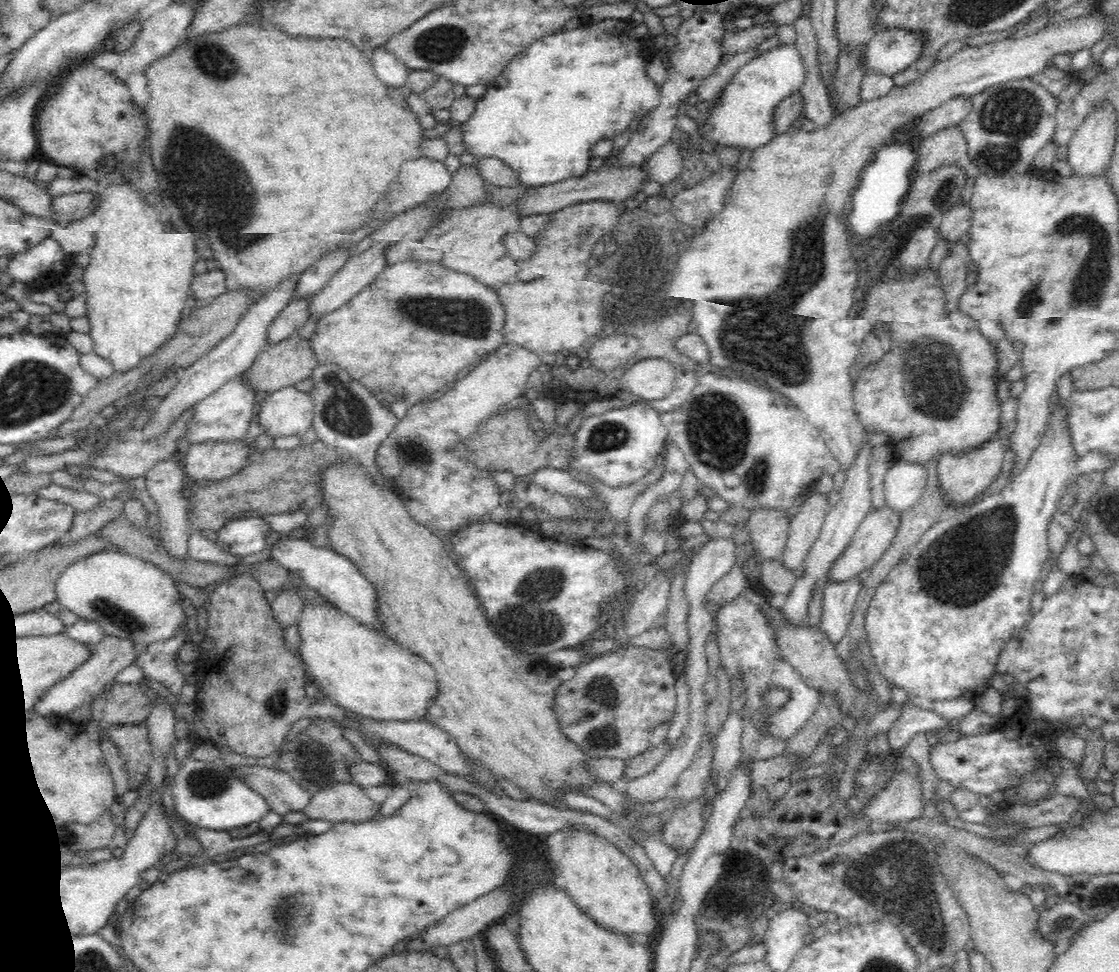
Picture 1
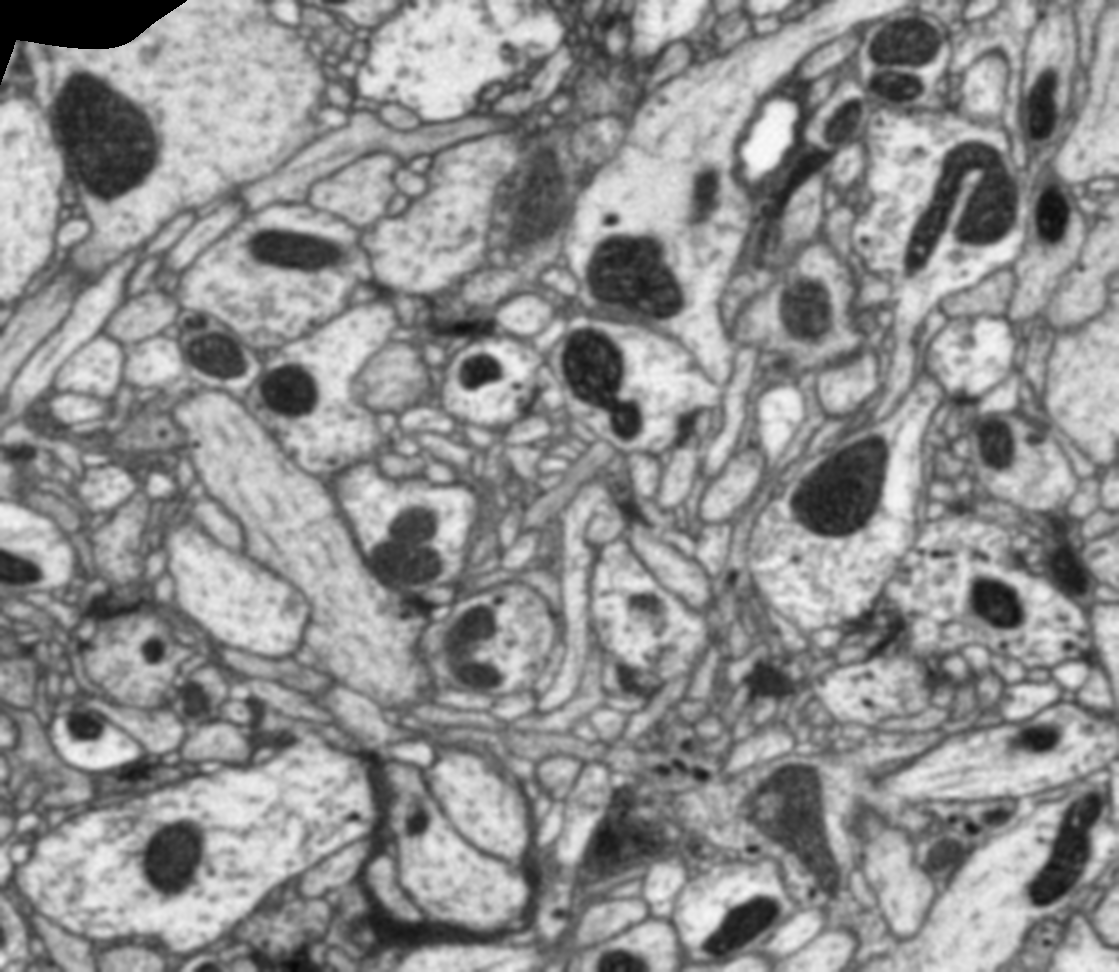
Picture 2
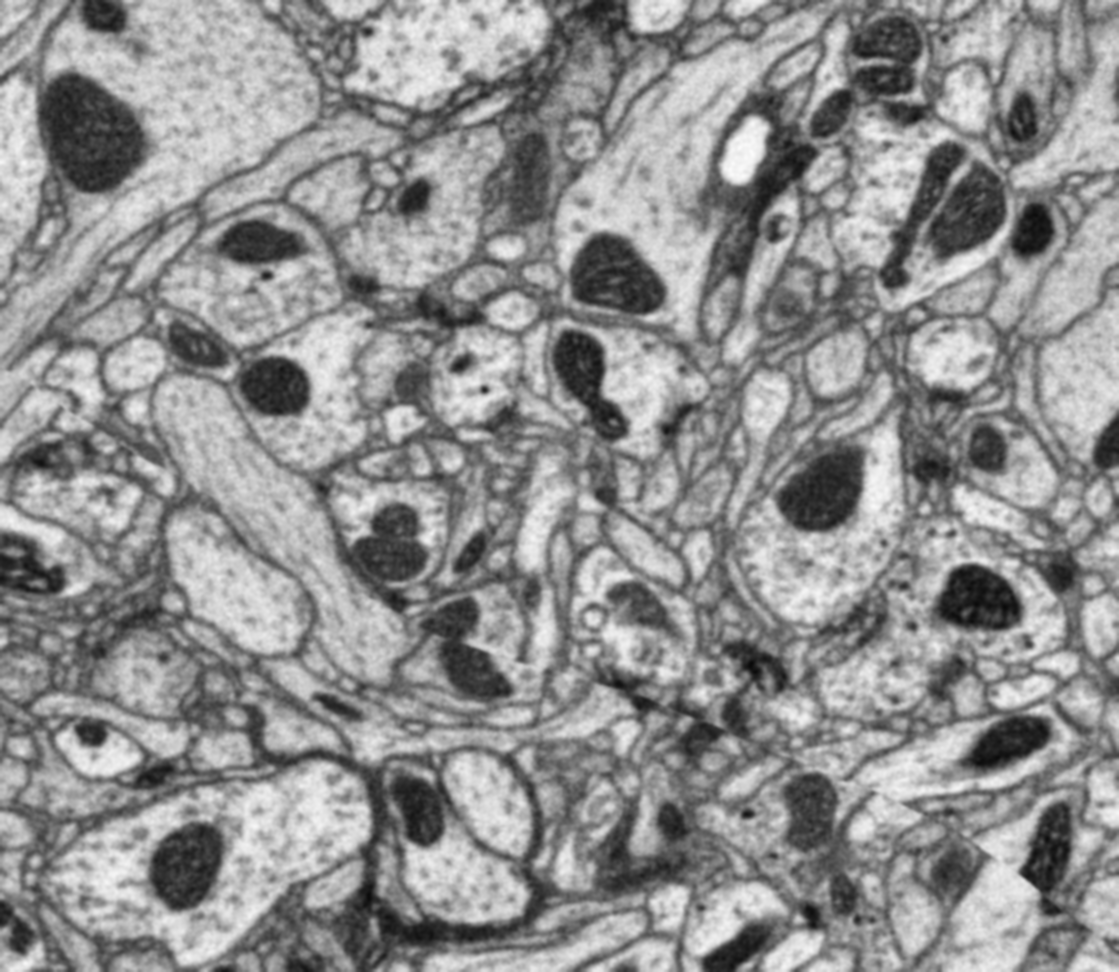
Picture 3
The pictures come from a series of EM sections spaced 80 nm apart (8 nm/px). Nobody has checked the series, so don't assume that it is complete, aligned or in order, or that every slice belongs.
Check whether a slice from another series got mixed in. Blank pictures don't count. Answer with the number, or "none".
none

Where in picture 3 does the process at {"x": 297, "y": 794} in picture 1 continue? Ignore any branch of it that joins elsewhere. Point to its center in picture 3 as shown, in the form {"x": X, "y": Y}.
{"x": 168, "y": 740}

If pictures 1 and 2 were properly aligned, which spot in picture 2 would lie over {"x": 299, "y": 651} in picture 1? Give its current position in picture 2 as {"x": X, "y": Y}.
{"x": 179, "y": 592}

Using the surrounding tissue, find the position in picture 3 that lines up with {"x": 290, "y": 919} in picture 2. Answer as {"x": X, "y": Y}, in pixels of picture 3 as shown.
{"x": 304, "y": 926}

